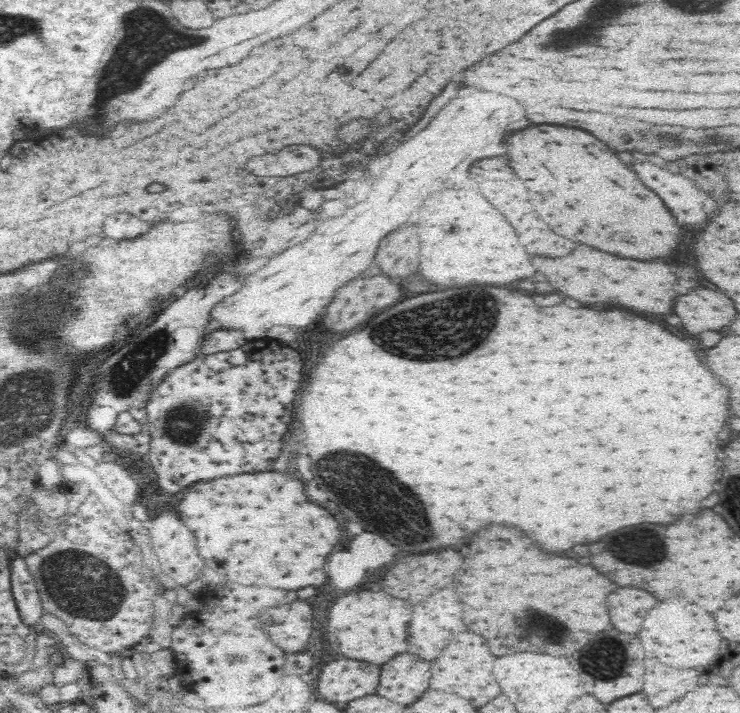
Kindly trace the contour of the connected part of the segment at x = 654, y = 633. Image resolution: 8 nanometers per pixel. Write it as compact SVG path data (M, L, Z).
M682 600L660 602L646 614L642 630L638 632L644 648L642 652L646 652L643 654L645 657L652 657L664 664L683 669L694 669L698 664L703 665L706 660L710 660L712 650L716 648L716 640L722 638L720 632L716 630L714 618L706 610L700 610L696 604L688 604Z

